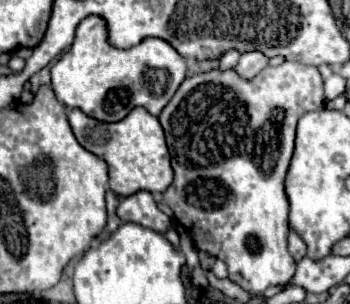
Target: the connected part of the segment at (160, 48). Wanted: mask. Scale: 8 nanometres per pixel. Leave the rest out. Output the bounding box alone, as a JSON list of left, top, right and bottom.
[50,16,186,122]

